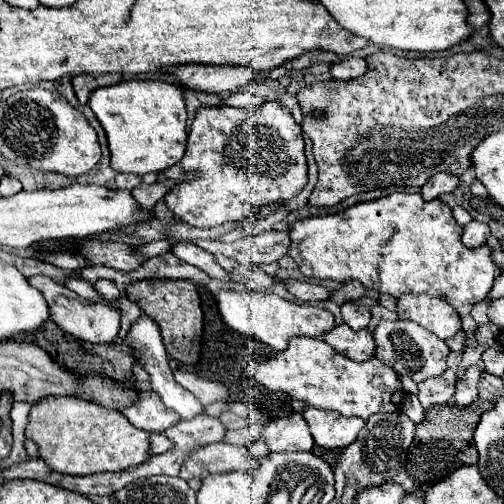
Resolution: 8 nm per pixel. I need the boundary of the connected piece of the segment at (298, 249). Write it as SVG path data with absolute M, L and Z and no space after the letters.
M390 194L386 198L378 198L372 202L356 204L340 214L332 216L316 216L298 220L290 228L292 246L288 254L298 262L300 272L308 278L318 280L358 280L366 290L390 294L394 298L402 294L432 294L448 300L452 308L456 308L462 318L462 329L465 333L465 348L476 348L478 342L474 340L477 324L470 316L470 310L476 302L486 300L492 290L500 268L492 260L492 250L488 246L480 248L466 248L460 240L462 226L454 220L452 210L442 200L422 200L420 194Z

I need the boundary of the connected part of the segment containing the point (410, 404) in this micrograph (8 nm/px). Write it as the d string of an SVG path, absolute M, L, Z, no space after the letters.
M408 394L408 396L404 398L404 402L402 402L402 412L404 412L414 424L418 424L418 422L424 420L424 408L420 406L420 402L418 402L418 398L416 398L414 394Z

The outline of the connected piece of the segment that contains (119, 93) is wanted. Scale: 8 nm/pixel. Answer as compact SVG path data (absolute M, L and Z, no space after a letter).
M130 80L92 92L90 108L108 136L112 168L116 172L164 172L178 164L186 152L186 102L178 84L162 80Z

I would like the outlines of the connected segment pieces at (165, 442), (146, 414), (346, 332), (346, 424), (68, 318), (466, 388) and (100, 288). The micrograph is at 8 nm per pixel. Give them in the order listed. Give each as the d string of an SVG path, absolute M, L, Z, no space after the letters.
M152 434L150 436L150 448L148 448L148 454L154 456L154 454L162 454L166 450L172 448L172 442L164 436L164 434Z
M154 390L142 392L140 400L124 410L124 416L136 428L146 432L164 432L166 428L180 422L180 416L176 416L176 412L166 408Z
M340 324L332 328L328 334L320 336L324 342L328 342L336 352L344 354L346 358L354 362L366 362L374 358L376 342L370 330L352 330L346 324Z
M308 406L302 416L308 422L314 444L328 450L346 448L348 444L352 444L352 440L356 440L358 432L364 426L362 418L336 416L336 412L324 412L312 406Z
M32 276L28 282L42 292L42 296L48 304L48 310L50 310L50 318L64 332L68 332L80 340L92 342L92 344L108 344L118 336L118 332L120 332L120 312L118 310L114 310L106 304L100 304L100 302L84 300L78 294L66 290L62 284L54 282L52 278L46 278L46 276Z
M458 380L454 400L458 406L468 406L468 404L478 400L478 388L472 384L466 384L466 380Z
M98 280L94 288L101 296L109 301L116 300L121 295L114 282L108 280Z

